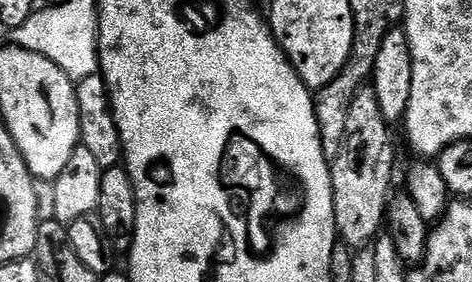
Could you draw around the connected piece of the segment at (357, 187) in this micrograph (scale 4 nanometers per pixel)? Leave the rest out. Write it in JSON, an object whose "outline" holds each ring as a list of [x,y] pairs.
{"outline":[[[362,89],[352,99],[346,125],[347,139],[339,150],[341,159],[334,161],[331,166],[335,200],[333,217],[338,235],[349,248],[368,247],[369,241],[383,230],[389,203],[395,194],[393,169],[397,166],[397,150],[389,143],[389,130],[385,127],[381,106],[372,94],[374,91],[369,90]]]}

